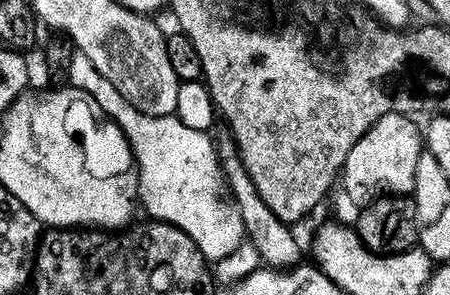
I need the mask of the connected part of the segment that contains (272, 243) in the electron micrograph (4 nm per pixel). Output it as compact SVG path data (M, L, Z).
M228 129L219 131L215 135L215 146L221 165L221 174L227 180L232 202L241 212L246 236L258 251L260 262L276 269L296 268L302 262L301 247L297 244L296 237L289 232L292 231L290 224L283 222L279 217L275 217L275 213L271 213L271 209L267 209L267 201L263 201L263 197L259 197L259 189L255 189L255 181L251 181L251 177L241 160L241 155L237 152L237 142L233 140L233 132Z

